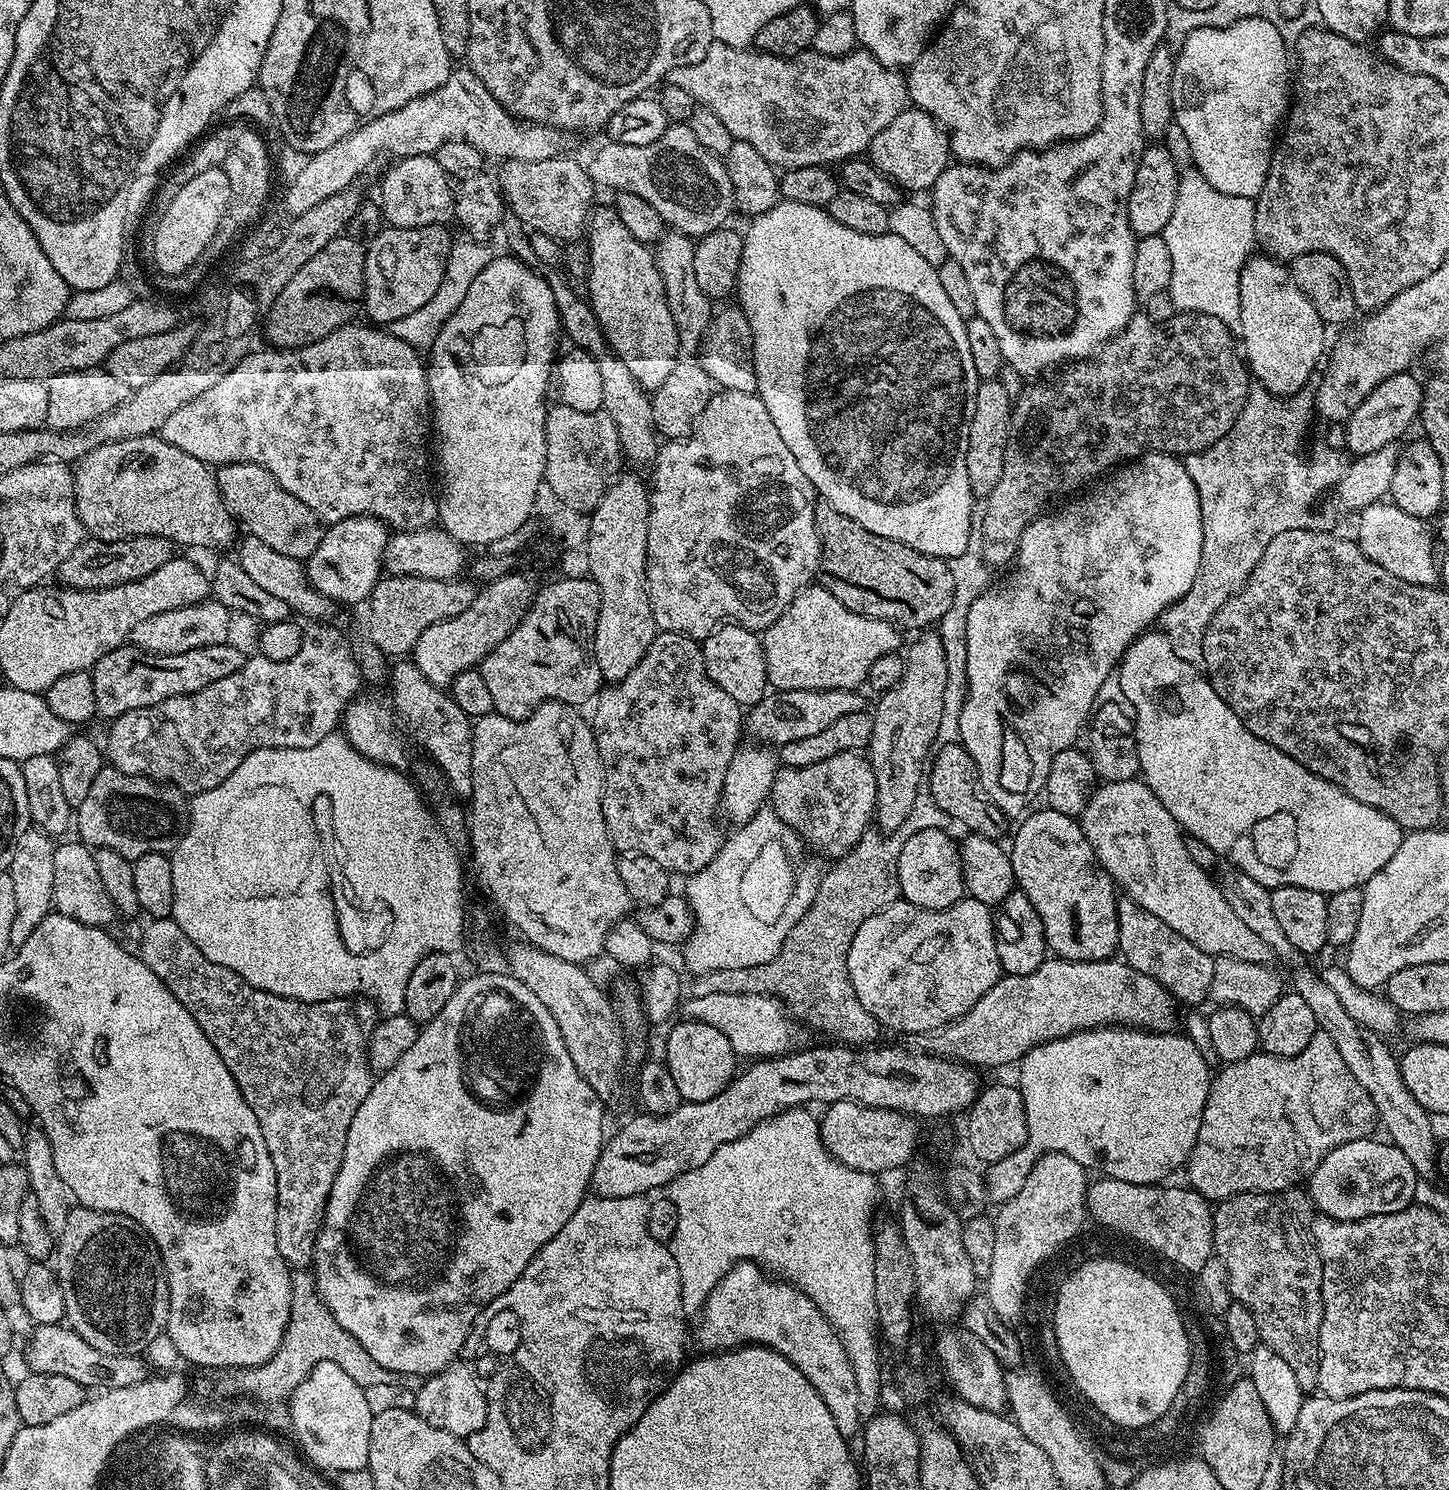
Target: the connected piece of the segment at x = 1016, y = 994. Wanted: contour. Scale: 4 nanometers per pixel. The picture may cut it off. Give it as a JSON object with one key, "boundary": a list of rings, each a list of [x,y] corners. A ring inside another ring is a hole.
{"boundary":[[[1046,958],[1034,974],[1017,976],[1001,975],[1000,981],[966,1014],[943,1024],[941,1028],[917,1032],[911,1037],[911,1047],[917,1052],[927,1052],[929,1056],[942,1056],[977,1070],[1000,1068],[1003,1064],[1015,1065],[1023,1060],[1032,1048],[1057,1040],[1063,1036],[1073,1036],[1075,1032],[1087,1032],[1105,1026],[1127,1026],[1133,1030],[1169,1032],[1174,1027],[1175,1001],[1162,985],[1149,975],[1134,970],[1120,958],[1106,960],[1062,960]]]}

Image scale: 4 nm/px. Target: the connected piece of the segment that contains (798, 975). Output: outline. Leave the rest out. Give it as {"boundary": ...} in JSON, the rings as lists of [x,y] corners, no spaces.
{"boundary":[[[907,827],[900,828],[897,832],[881,834],[876,830],[869,830],[862,834],[862,838],[845,856],[839,857],[836,864],[827,873],[820,877],[820,885],[811,906],[798,918],[794,930],[786,934],[786,942],[778,950],[778,954],[770,962],[762,966],[750,966],[742,970],[714,970],[693,979],[692,996],[702,994],[730,994],[731,992],[745,992],[746,994],[762,994],[774,996],[781,1001],[789,1013],[801,1025],[813,1028],[824,1036],[829,1036],[829,1041],[839,1042],[844,1046],[868,1046],[879,1032],[881,1024],[868,1013],[858,1002],[854,994],[854,986],[850,982],[848,973],[848,955],[850,942],[854,942],[854,934],[858,934],[858,926],[866,922],[874,914],[878,914],[886,906],[901,899],[900,883],[898,882],[898,854],[902,854],[902,846],[910,834]]]}

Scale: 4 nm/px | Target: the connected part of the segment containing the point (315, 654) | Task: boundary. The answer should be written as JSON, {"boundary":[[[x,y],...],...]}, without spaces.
{"boundary":[[[312,622],[304,629],[302,650],[298,650],[298,654],[294,654],[294,658],[290,658],[286,662],[270,662],[270,658],[265,656],[259,654],[249,655],[242,667],[236,670],[234,674],[230,674],[227,678],[220,678],[218,682],[212,682],[210,686],[204,686],[202,690],[198,690],[194,694],[182,694],[178,698],[166,698],[166,702],[158,702],[154,706],[146,706],[139,710],[130,710],[126,714],[116,717],[115,720],[111,721],[109,727],[112,729],[108,732],[106,760],[111,767],[122,770],[122,774],[145,776],[155,780],[157,784],[173,784],[175,788],[181,788],[186,794],[214,790],[214,786],[226,782],[226,778],[230,778],[230,774],[234,774],[234,770],[238,770],[238,766],[251,752],[257,752],[263,748],[309,748],[310,746],[318,746],[318,742],[322,742],[322,738],[326,738],[331,732],[337,731],[341,727],[345,710],[361,691],[360,684],[362,685],[362,677],[358,656],[354,648],[352,652],[347,638],[344,637],[343,630],[335,628],[332,622]]]}

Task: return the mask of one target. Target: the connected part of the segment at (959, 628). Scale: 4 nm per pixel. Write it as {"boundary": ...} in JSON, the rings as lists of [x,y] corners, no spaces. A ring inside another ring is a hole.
{"boundary":[[[969,550],[961,556],[953,556],[950,560],[956,589],[954,590],[954,602],[950,610],[938,625],[938,635],[942,642],[942,650],[946,654],[946,698],[942,706],[942,722],[940,723],[940,734],[938,737],[941,745],[955,744],[960,739],[960,715],[964,699],[968,696],[968,679],[966,678],[966,618],[974,598],[978,598],[989,587],[990,569],[980,557],[979,551]]]}

